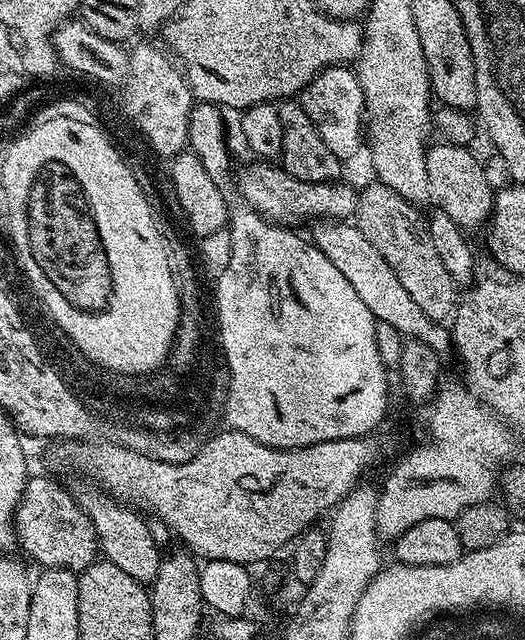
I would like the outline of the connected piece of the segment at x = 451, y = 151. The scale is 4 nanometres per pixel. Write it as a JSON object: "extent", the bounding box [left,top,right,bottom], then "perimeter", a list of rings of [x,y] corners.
{"extent":[426,142,495,230],"perimeter":[[[434,142],[426,150],[426,169],[428,170],[428,186],[430,187],[430,200],[435,204],[437,211],[448,214],[452,222],[456,222],[463,230],[478,228],[487,223],[491,212],[494,211],[495,189],[490,189],[490,180],[486,177],[486,172],[482,169],[482,164],[470,153],[469,147],[461,148],[455,144],[445,142]]]}

